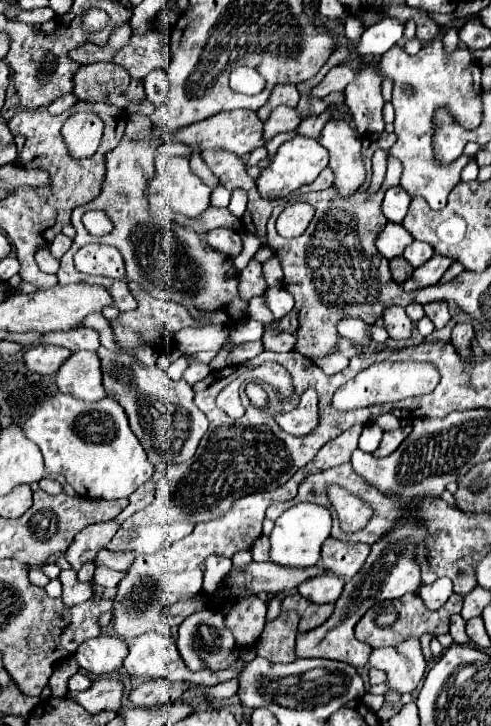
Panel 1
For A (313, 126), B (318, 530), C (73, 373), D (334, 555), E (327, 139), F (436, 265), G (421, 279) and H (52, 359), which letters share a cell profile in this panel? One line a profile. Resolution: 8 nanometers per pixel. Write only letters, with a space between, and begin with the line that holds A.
A
B
C
D
E
F G
H

